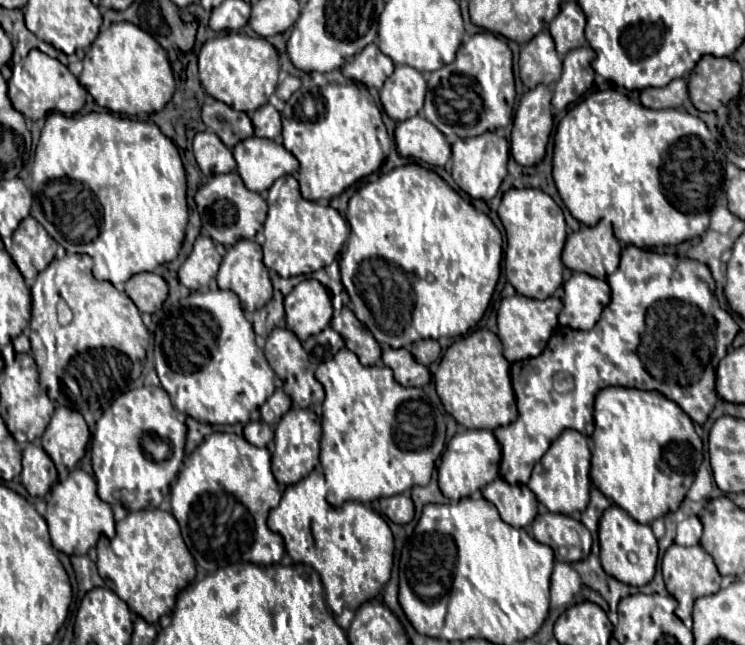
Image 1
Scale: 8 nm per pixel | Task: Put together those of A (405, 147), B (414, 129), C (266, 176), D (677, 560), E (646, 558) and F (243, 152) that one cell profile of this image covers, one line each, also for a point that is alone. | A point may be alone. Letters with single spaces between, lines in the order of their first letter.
A B
C F
D
E

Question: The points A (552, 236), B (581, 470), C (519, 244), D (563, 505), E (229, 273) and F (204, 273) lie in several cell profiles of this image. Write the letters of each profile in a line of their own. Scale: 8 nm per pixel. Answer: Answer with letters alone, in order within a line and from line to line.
A C
B D
E
F

